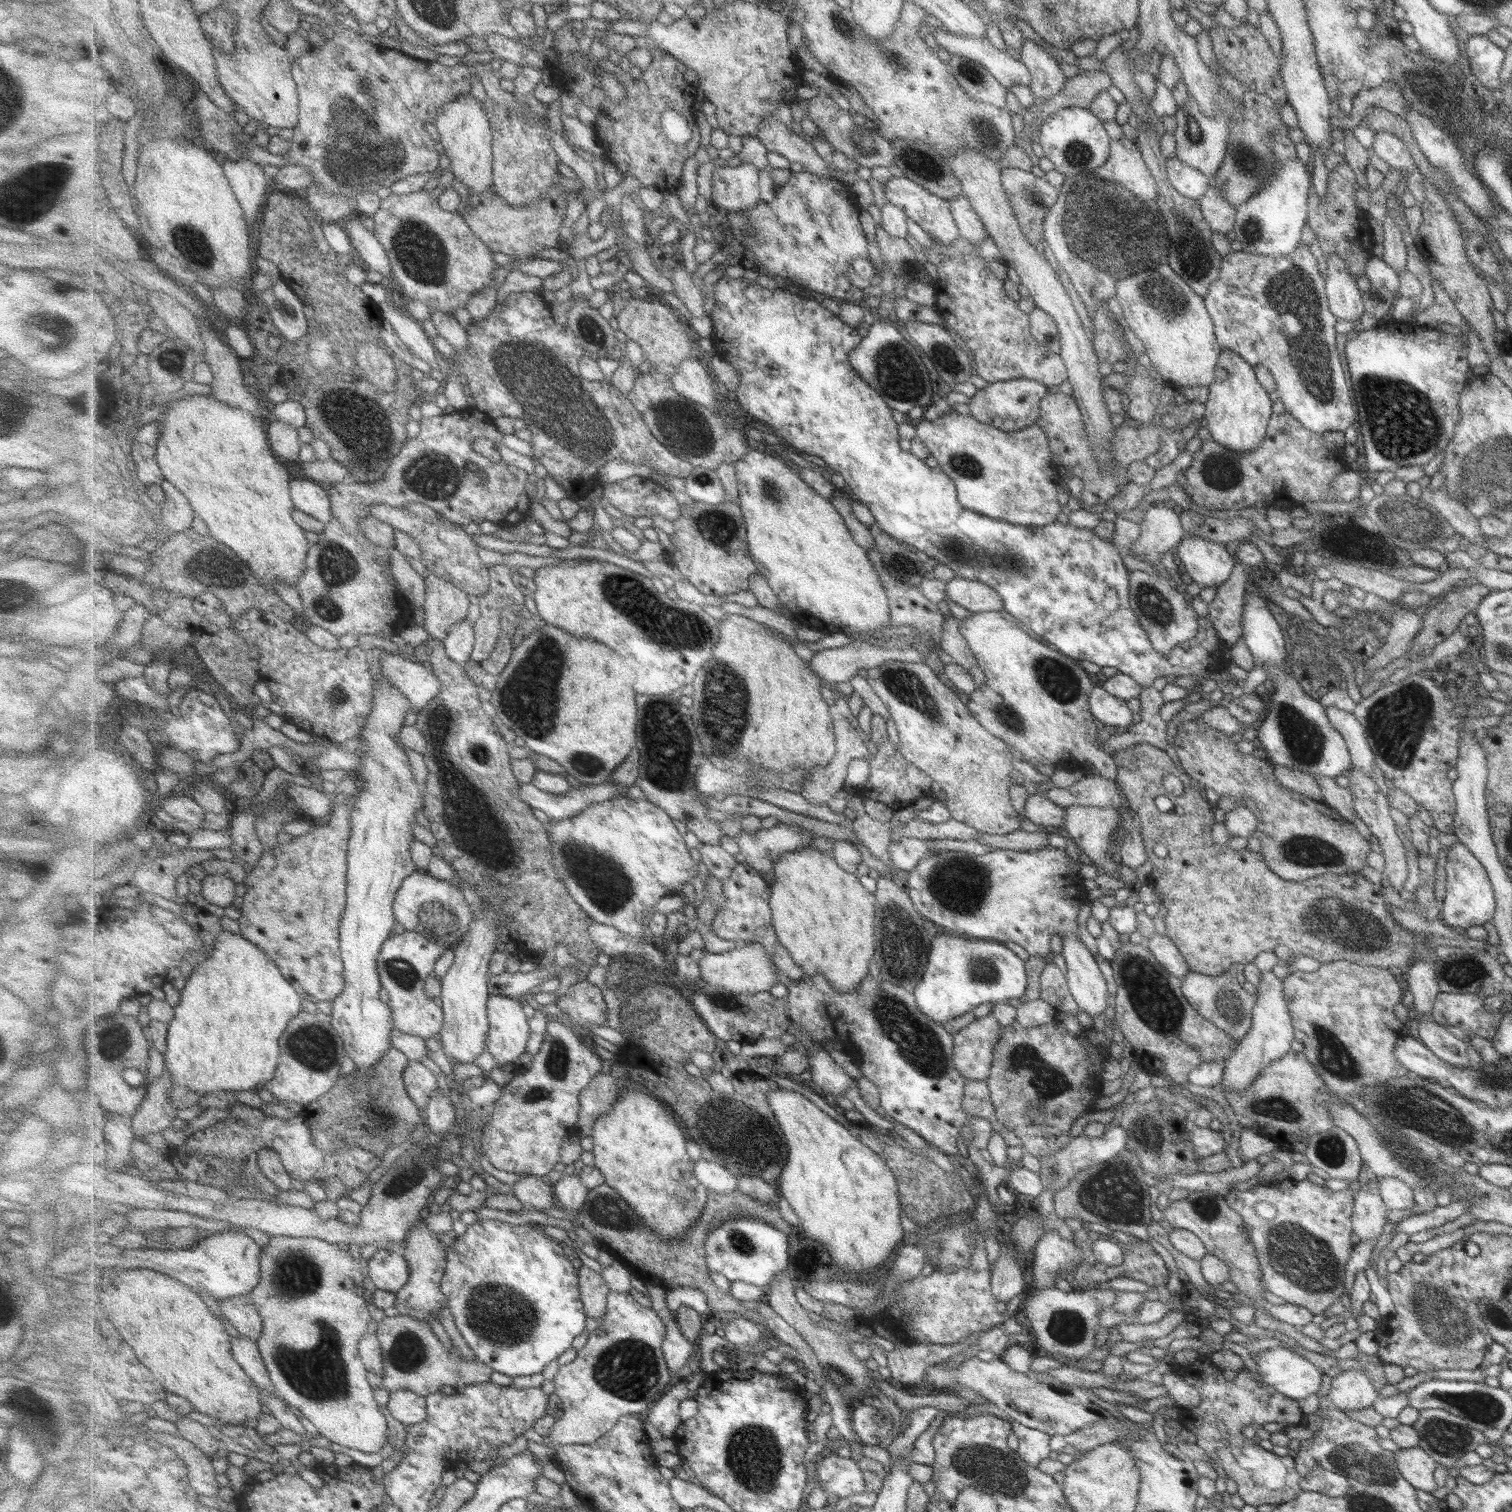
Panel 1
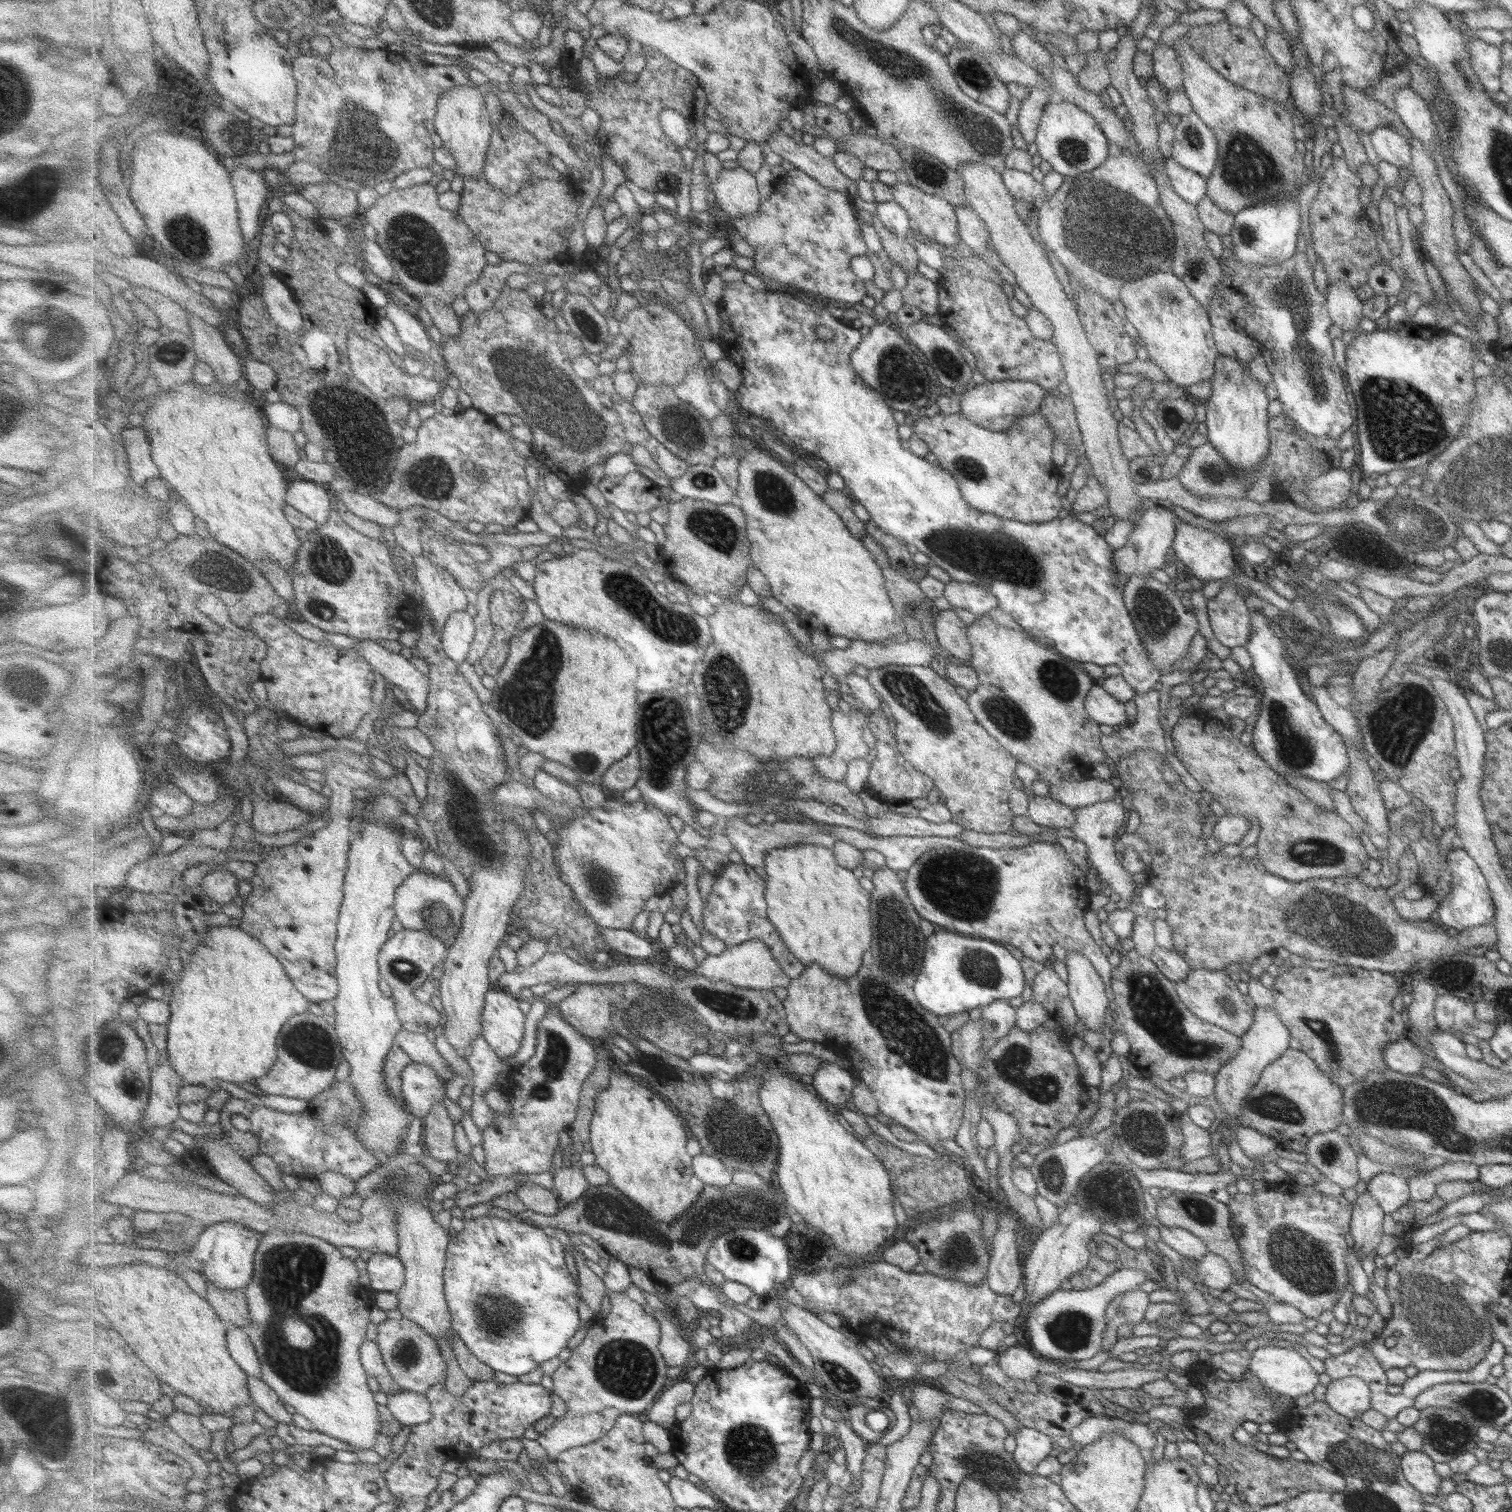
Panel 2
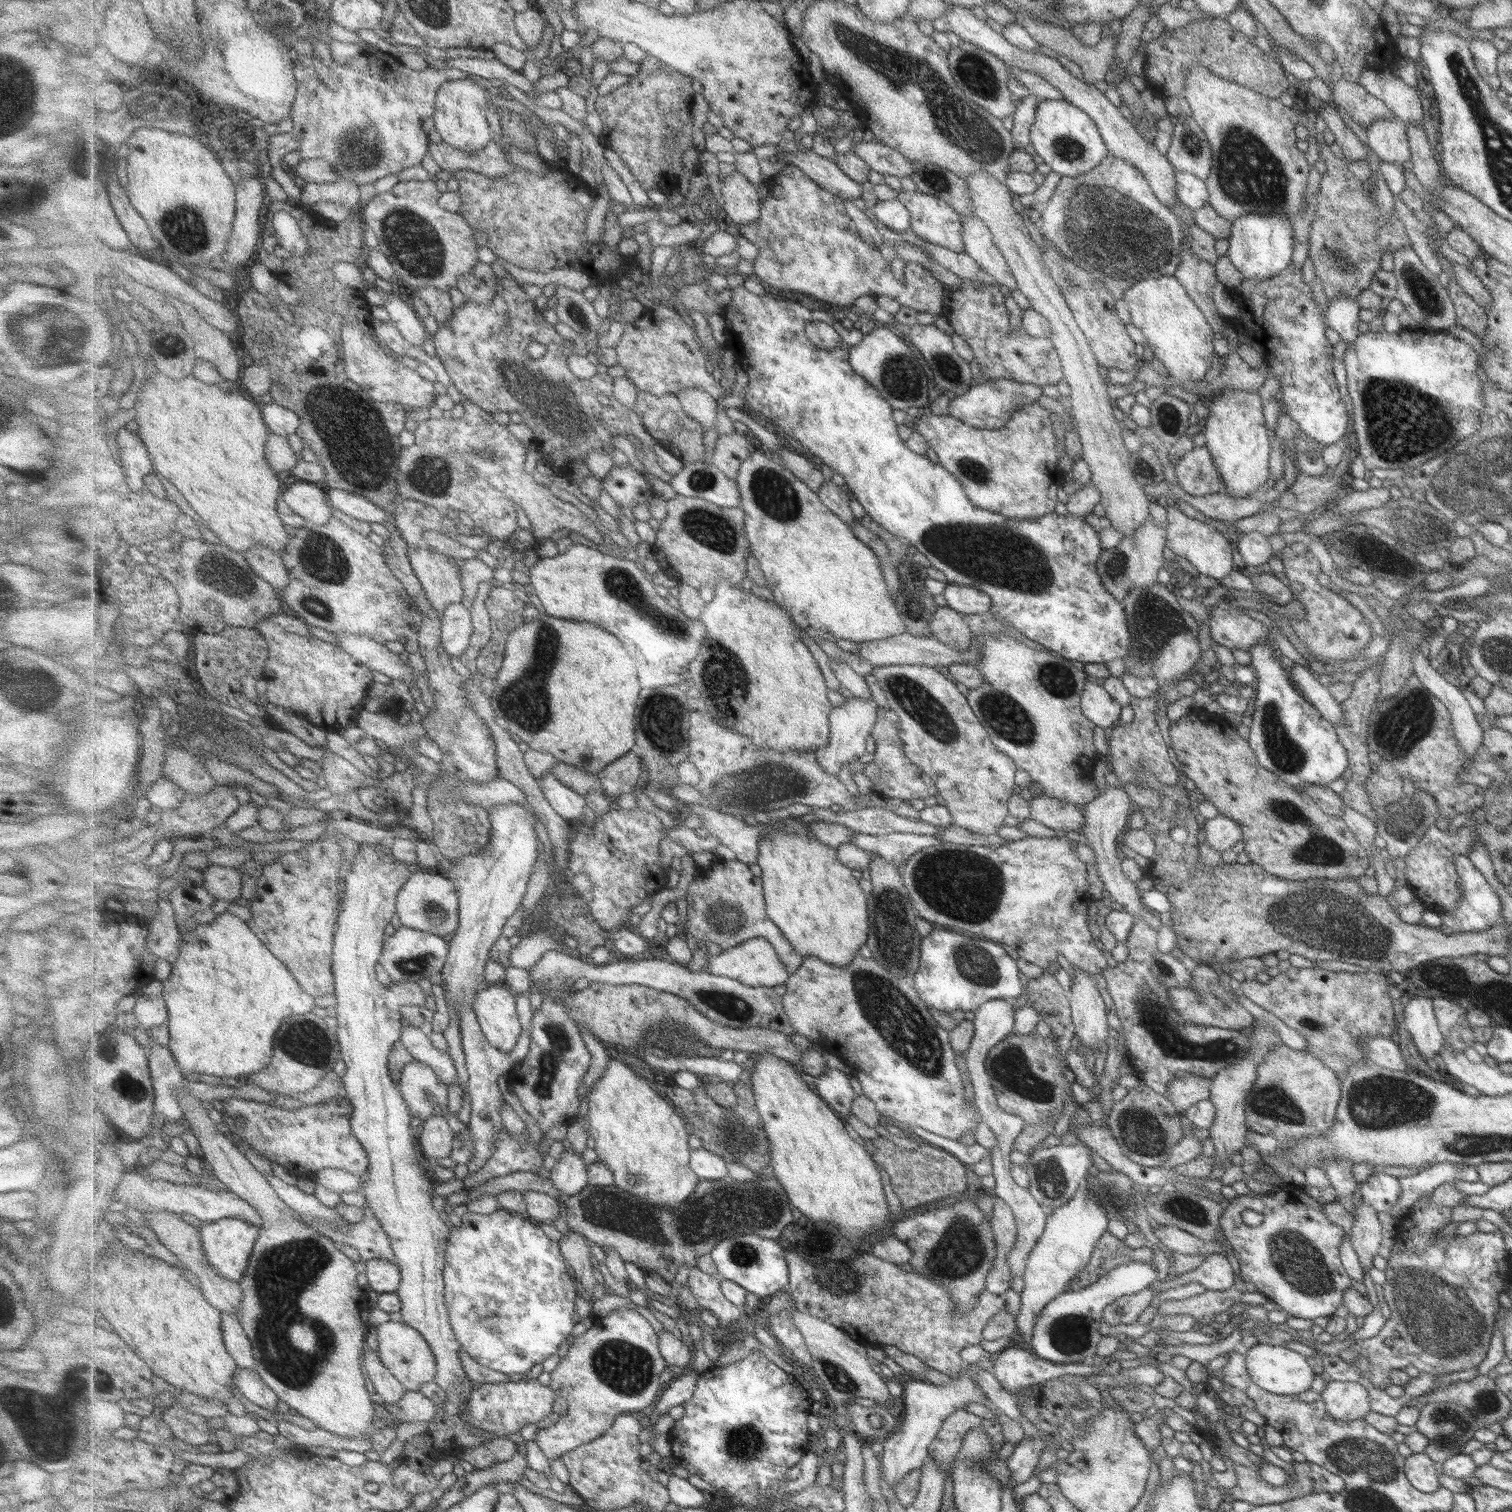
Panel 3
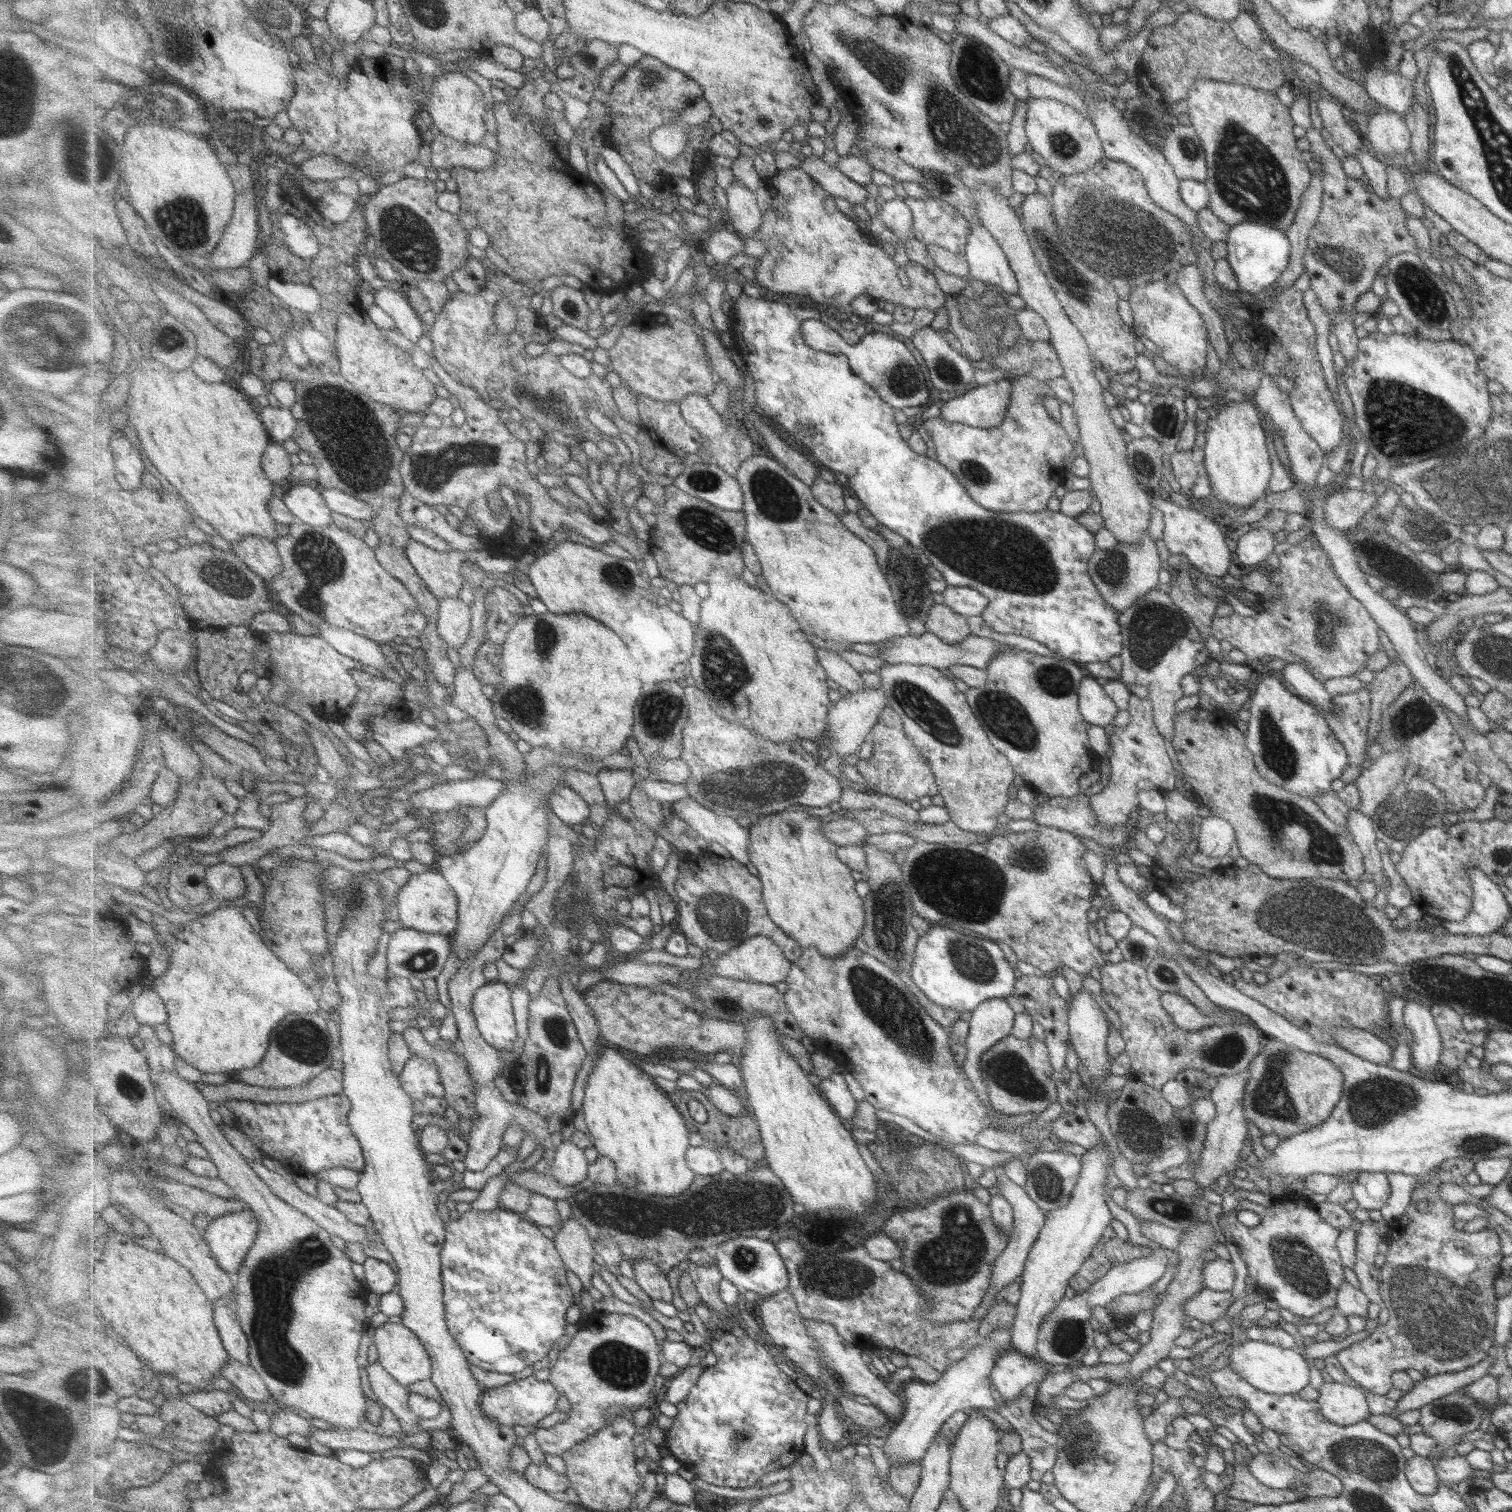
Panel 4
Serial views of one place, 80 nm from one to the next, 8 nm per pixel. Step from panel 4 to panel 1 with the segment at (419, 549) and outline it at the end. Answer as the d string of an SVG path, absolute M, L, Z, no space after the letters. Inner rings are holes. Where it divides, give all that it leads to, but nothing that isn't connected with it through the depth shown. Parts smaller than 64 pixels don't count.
M426 570L426 603L424 629L438 642L442 642L469 612L469 595L461 588Z

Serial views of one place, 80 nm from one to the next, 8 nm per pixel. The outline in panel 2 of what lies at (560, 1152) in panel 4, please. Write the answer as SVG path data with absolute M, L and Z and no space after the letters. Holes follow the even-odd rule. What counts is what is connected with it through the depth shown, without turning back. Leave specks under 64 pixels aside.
M571 1164L569 1168L562 1166L553 1177L554 1185L551 1190L557 1194L563 1206L579 1201L590 1186L583 1173L583 1166L580 1168L575 1168Z

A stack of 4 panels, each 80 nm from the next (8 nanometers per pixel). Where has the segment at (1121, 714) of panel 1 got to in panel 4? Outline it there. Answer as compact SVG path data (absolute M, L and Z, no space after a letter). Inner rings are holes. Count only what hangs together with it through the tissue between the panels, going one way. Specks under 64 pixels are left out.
M1091 676L1083 677L1078 685L1077 710L1082 720L1092 726L1099 726L1108 730L1117 708L1105 695L1101 688L1101 682L1095 681Z

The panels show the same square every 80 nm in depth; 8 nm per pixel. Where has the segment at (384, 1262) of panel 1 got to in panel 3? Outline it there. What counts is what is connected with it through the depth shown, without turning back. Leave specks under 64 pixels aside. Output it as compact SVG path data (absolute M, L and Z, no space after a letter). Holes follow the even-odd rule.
M373 1259L365 1262L365 1273L368 1278L368 1289L381 1295L396 1292L402 1281L400 1266L393 1261Z

